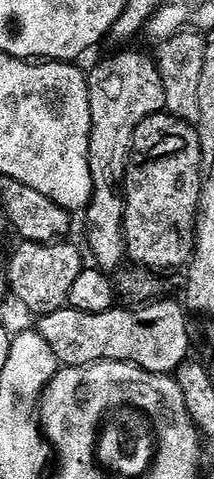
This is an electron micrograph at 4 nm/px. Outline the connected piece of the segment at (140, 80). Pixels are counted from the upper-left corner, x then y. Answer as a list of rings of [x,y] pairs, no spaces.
[[[122,53],[115,61],[89,70],[88,80],[92,111],[90,153],[125,158],[132,149],[135,127],[166,109],[166,92],[155,58],[142,53]]]

